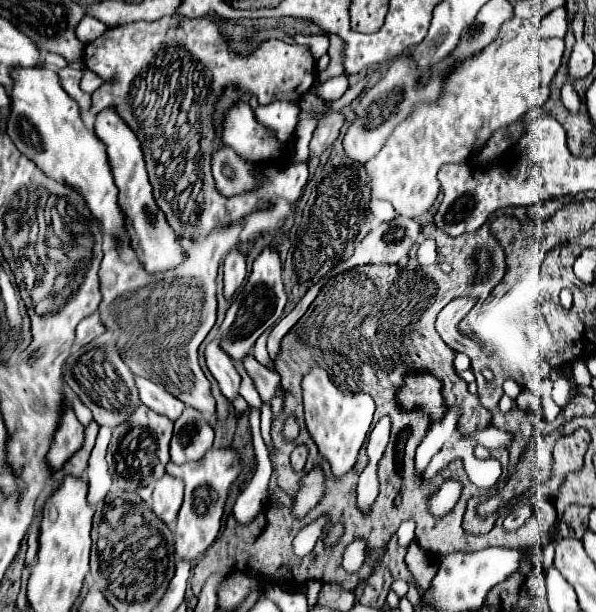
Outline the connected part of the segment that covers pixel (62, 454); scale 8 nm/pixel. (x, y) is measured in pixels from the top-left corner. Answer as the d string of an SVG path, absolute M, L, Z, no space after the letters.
M67 400L59 428L51 444L51 450L47 454L47 462L53 468L53 472L59 470L83 446L83 430L85 430L83 424L75 418L71 402Z

